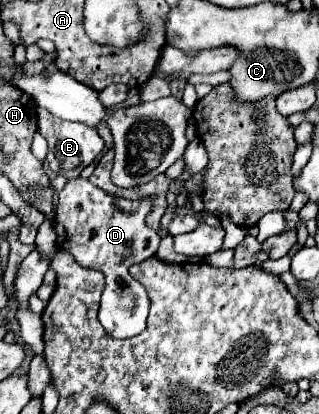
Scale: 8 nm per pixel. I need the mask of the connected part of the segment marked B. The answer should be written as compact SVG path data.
M37 109L37 125L39 125L39 133L43 135L48 144L46 161L51 167L51 171L55 171L57 175L65 175L65 177L69 173L71 177L67 177L67 179L79 177L81 171L87 165L91 165L105 147L105 141L99 137L99 133L93 127L87 127L83 123L63 121L45 109Z

